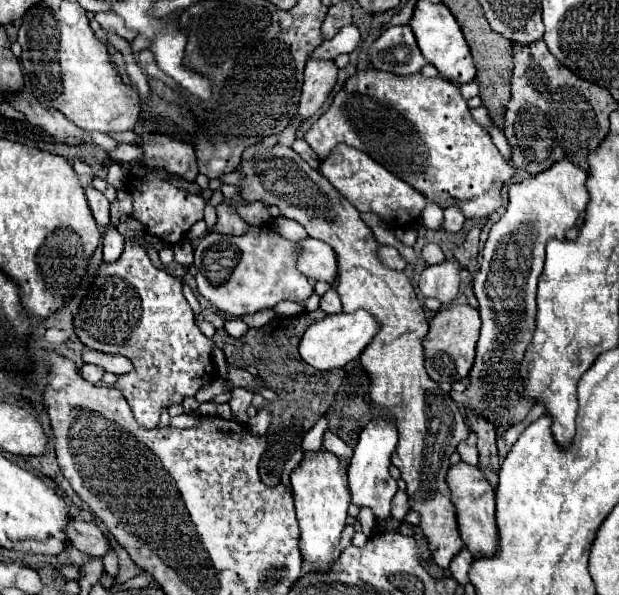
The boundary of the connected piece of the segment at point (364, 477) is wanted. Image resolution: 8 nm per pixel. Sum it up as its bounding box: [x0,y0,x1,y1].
[348,416,398,522]

